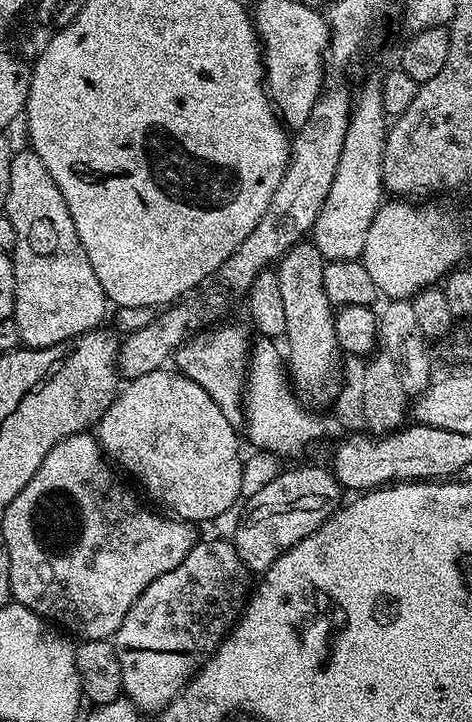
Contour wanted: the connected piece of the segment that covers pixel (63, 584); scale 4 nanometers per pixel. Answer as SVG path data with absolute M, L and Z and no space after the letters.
M88 438L63 440L53 450L51 456L44 459L44 464L38 466L36 478L21 490L20 496L14 498L14 502L10 506L6 506L6 510L2 514L2 520L4 520L2 542L12 553L13 601L26 606L31 612L37 612L39 616L49 622L55 622L57 625L65 624L65 626L60 626L67 629L69 633L77 632L81 641L107 640L115 637L117 630L122 626L122 618L128 613L130 606L134 606L134 602L142 594L142 590L146 590L146 586L150 586L150 582L154 582L154 578L162 578L162 574L166 574L171 568L178 566L178 562L182 562L182 558L186 558L188 551L198 543L198 535L196 536L195 530L192 529L195 527L190 526L187 520L165 518L159 511L156 511L157 513L148 512L147 506L140 504L139 498L132 496L131 490L124 488L123 482L116 480L114 473L108 472L110 461L107 456L102 454L100 441L95 438L84 439Z

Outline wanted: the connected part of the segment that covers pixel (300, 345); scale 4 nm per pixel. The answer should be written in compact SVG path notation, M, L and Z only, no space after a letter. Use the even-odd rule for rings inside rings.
M301 242L294 245L275 269L278 287L282 289L282 303L286 306L286 368L296 399L312 410L327 409L342 389L342 353L334 334L334 305L326 298L322 286L325 263L315 244Z

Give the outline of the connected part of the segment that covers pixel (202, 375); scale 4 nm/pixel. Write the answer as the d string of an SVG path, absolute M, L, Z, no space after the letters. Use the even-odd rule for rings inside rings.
M217 327L210 336L204 334L183 344L174 354L175 371L181 372L186 378L198 382L210 398L226 414L226 418L237 426L245 423L245 369L248 366L250 336L240 328Z

